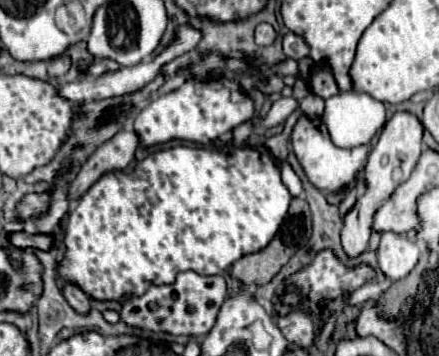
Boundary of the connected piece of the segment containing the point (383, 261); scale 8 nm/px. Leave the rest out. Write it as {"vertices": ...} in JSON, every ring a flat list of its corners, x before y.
{"vertices":[[382,234,378,246,378,264,390,280,400,280,416,266,420,250,414,240,408,240,404,234]]}

